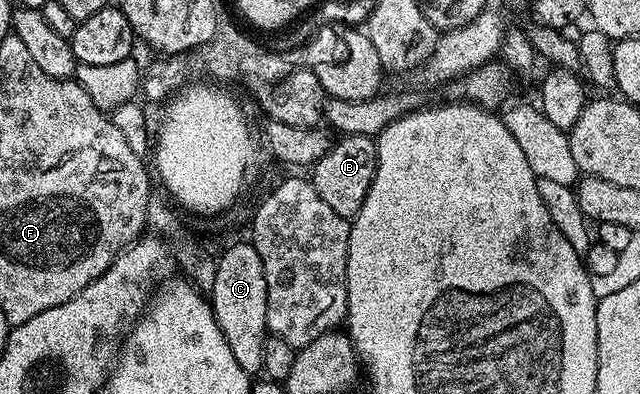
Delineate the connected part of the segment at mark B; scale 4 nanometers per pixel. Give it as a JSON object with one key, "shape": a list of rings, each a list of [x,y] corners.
{"shape":[[[342,135],[331,144],[329,151],[312,166],[308,173],[310,184],[316,187],[316,195],[336,211],[336,215],[353,219],[364,207],[364,199],[372,187],[372,179],[378,166],[378,142],[364,135]]]}

